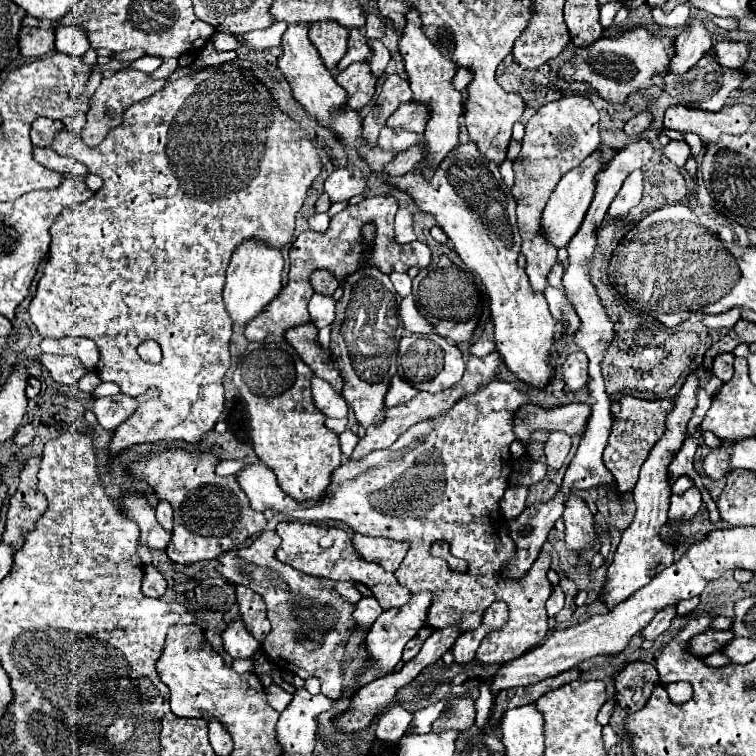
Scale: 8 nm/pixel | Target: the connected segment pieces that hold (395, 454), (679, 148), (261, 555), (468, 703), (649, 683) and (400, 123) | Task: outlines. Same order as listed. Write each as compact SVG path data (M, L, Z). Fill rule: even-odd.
M496 378L492 380L492 384L486 384L486 388L480 388L480 392L474 392L472 396L464 396L464 400L458 400L454 408L444 412L444 416L438 416L438 420L422 420L420 424L414 424L390 448L382 448L382 450L370 452L368 456L362 456L360 460L348 460L340 464L340 468L332 472L332 484L324 494L326 500L306 500L306 502L292 500L276 484L276 474L262 462L250 464L244 470L240 470L238 482L244 494L248 496L250 506L258 512L264 512L270 508L274 512L284 512L302 522L340 520L366 536L386 536L386 538L408 542L410 550L402 566L394 574L398 582L406 586L410 592L420 592L420 590L434 592L434 602L428 610L428 626L434 630L448 628L454 624L460 624L462 630L474 630L482 624L484 610L492 602L498 602L498 600L506 602L508 614L510 614L508 622L502 628L486 634L486 638L482 640L476 652L476 658L484 664L510 662L544 642L548 634L546 600L552 594L552 584L546 578L546 572L550 568L550 554L546 554L544 550L540 552L538 560L534 562L534 566L524 578L520 580L500 578L504 564L514 556L516 548L512 538L508 536L508 522L500 514L498 502L510 484L510 474L514 468L510 444L516 440L516 434L512 432L516 408L528 402L530 400L524 388L518 388L508 380ZM436 540L448 542L450 554L456 558L468 560L470 570L466 574L454 574L450 572L446 560L434 558L430 554L430 546Z
M670 142L668 146L664 146L662 154L664 154L670 162L674 162L676 166L684 166L686 158L690 158L690 148L688 148L686 142Z
M264 530L248 548L224 552L218 558L218 572L234 584L252 588L266 602L266 616L272 624L272 630L264 640L264 652L270 662L278 670L296 674L302 680L316 676L322 684L322 694L332 700L340 700L344 698L346 688L342 678L342 660L348 638L356 626L352 618L356 604L344 600L336 590L328 592L326 588L320 588L320 578L308 576L288 564L282 564L276 558L278 546L280 536L274 530ZM296 636L308 636L308 640L316 640L320 648L316 652L308 652L304 646L300 646Z
M458 698L452 700L452 708L448 714L442 714L436 722L434 722L434 732L440 734L444 730L468 730L474 724L476 712L474 712L474 702L470 698Z
M634 662L628 664L616 676L616 700L628 714L638 712L646 706L650 698L650 690L658 682L658 672L652 664Z
M412 100L408 104L402 104L390 118L388 118L388 126L390 128L404 128L404 130L412 130L416 134L424 134L424 124L428 122L428 108L424 104L412 104Z

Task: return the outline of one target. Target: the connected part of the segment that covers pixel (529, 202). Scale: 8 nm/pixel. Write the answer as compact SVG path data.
M580 94L574 96L564 96L556 102L548 102L546 106L542 106L526 124L526 136L522 140L522 150L514 160L514 186L512 186L512 194L518 202L518 228L522 232L522 254L526 256L526 274L530 276L530 284L534 288L534 292L544 292L544 286L548 284L546 276L550 274L552 264L556 262L556 248L552 248L552 244L548 244L548 238L544 236L544 232L540 232L540 214L546 208L546 202L550 198L550 194L554 192L556 184L560 182L560 178L570 172L572 168L576 168L584 158L588 158L596 148L600 146L600 112L594 108L594 104Z

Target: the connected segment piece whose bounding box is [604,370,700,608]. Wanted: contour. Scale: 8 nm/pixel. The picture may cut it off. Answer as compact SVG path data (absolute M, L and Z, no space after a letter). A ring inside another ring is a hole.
M696 370L688 374L684 386L680 388L674 408L668 414L666 432L664 436L654 444L652 452L648 454L648 460L640 468L640 478L636 482L634 500L636 500L636 516L634 522L624 530L622 540L614 552L614 560L608 566L608 582L604 586L604 602L608 608L614 608L622 602L622 596L632 596L636 590L646 586L658 572L668 568L674 558L674 546L664 544L660 538L660 528L668 522L668 508L670 508L670 482L668 482L668 466L674 460L676 452L682 448L682 442L686 438L686 424L692 416L692 410L696 408L696 396L698 396L698 376Z

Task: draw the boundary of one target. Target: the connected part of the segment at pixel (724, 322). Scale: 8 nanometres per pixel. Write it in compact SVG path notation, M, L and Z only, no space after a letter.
M732 308L724 314L716 314L716 316L704 316L704 326L706 328L712 328L712 330L718 330L718 328L732 328L736 322L740 320L740 310L738 308Z

